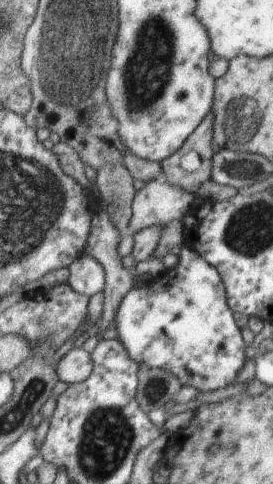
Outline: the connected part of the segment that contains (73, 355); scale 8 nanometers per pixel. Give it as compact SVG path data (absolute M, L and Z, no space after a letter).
M73 347L58 362L56 372L59 380L67 385L84 382L94 368L91 352L86 352L82 347Z

